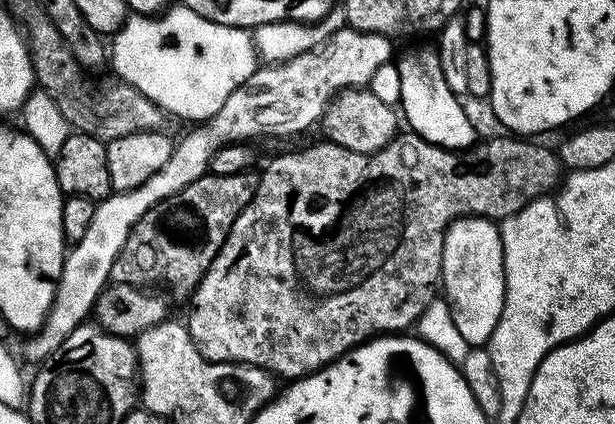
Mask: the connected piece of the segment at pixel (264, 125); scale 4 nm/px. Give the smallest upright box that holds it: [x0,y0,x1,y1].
[28,28,393,360]

